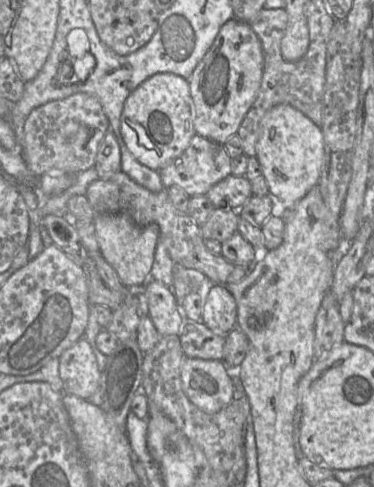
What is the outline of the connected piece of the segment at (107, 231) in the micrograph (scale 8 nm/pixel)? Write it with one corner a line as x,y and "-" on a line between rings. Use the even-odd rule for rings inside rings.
121,213
95,214
93,222
100,253
116,271
122,284
127,287
141,285
153,265
159,227
156,224
138,226

